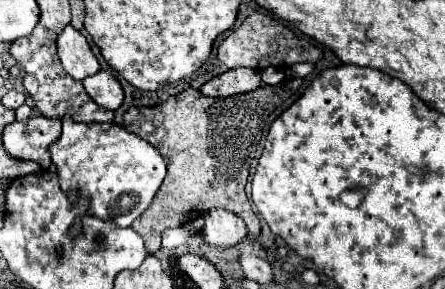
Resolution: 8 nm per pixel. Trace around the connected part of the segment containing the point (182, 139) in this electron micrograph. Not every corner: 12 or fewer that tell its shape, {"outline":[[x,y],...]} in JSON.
{"outline":[[306,79],[212,99],[186,89],[124,127],[168,163],[132,223],[146,249],[206,209],[260,233],[258,145]]}

